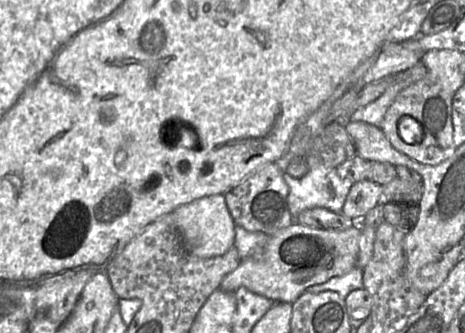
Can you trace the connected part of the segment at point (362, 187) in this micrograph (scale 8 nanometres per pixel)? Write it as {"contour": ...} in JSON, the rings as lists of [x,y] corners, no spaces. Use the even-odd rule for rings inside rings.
{"contour":[[[361,180],[352,185],[342,213],[352,220],[360,221],[369,210],[382,201],[382,186],[371,180]]]}

